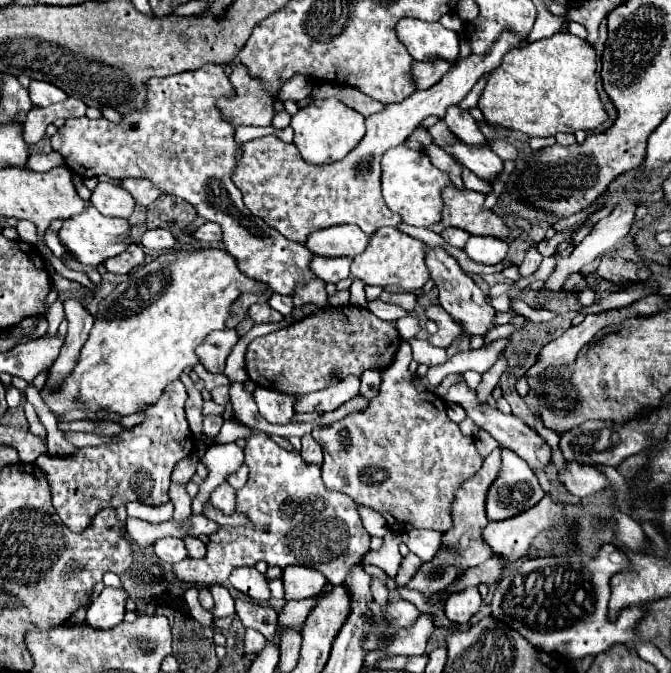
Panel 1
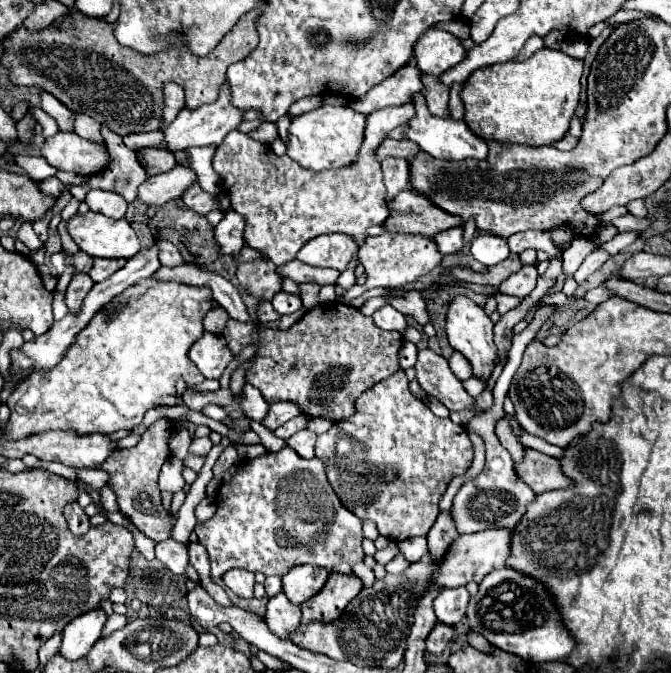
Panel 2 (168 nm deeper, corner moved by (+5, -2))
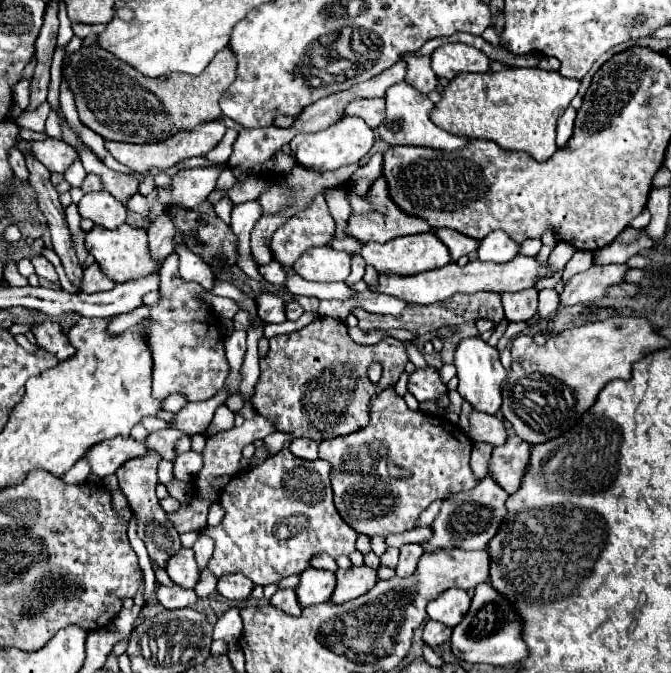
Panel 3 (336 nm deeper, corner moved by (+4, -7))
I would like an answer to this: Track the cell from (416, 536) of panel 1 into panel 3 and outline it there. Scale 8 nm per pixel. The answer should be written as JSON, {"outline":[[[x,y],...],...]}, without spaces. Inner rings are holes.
{"outline":[[[405,544],[405,546],[401,546],[399,564],[397,564],[397,576],[399,578],[411,576],[415,572],[415,566],[417,566],[421,554],[423,554],[423,548],[419,544]]]}

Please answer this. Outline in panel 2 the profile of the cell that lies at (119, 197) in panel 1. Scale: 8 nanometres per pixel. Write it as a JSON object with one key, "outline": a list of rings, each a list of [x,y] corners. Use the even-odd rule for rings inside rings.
{"outline":[[[92,189],[86,195],[86,203],[94,213],[102,213],[106,217],[114,217],[120,219],[126,215],[128,203],[124,197],[120,197],[118,193],[112,191],[100,191],[100,189]]]}

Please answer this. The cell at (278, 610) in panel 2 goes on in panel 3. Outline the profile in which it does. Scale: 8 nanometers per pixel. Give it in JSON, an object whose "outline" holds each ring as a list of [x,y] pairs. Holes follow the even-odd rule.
{"outline":[[[281,588],[281,590],[277,590],[275,596],[271,598],[271,604],[281,608],[283,612],[287,612],[291,616],[299,616],[301,614],[299,600],[295,598],[295,588]]]}

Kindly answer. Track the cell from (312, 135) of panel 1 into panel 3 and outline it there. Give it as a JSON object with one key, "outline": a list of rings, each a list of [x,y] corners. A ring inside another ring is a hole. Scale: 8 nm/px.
{"outline":[[[343,116],[339,122],[335,122],[327,130],[321,130],[315,134],[297,134],[289,142],[289,146],[295,160],[301,166],[323,172],[323,170],[337,170],[341,166],[359,162],[365,154],[369,154],[369,150],[373,148],[373,142],[375,142],[375,132],[361,118]]]}

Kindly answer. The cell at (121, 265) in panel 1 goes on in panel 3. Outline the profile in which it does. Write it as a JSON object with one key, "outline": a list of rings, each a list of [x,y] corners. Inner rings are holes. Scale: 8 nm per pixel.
{"outline":[[[91,264],[83,270],[83,278],[81,278],[81,292],[85,294],[93,294],[93,292],[101,292],[101,290],[111,290],[115,286],[113,280],[109,280],[97,264]]]}

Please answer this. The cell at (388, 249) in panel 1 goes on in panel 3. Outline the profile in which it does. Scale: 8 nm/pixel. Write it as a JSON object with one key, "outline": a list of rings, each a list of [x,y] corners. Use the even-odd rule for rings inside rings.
{"outline":[[[423,232],[423,234],[415,234],[415,236],[401,236],[401,238],[387,242],[387,244],[367,242],[361,248],[361,256],[377,272],[393,272],[393,274],[401,274],[401,276],[443,268],[451,262],[451,258],[447,254],[447,246],[443,246],[443,242],[439,242],[439,238],[435,238],[435,234],[431,234],[431,232]]]}

